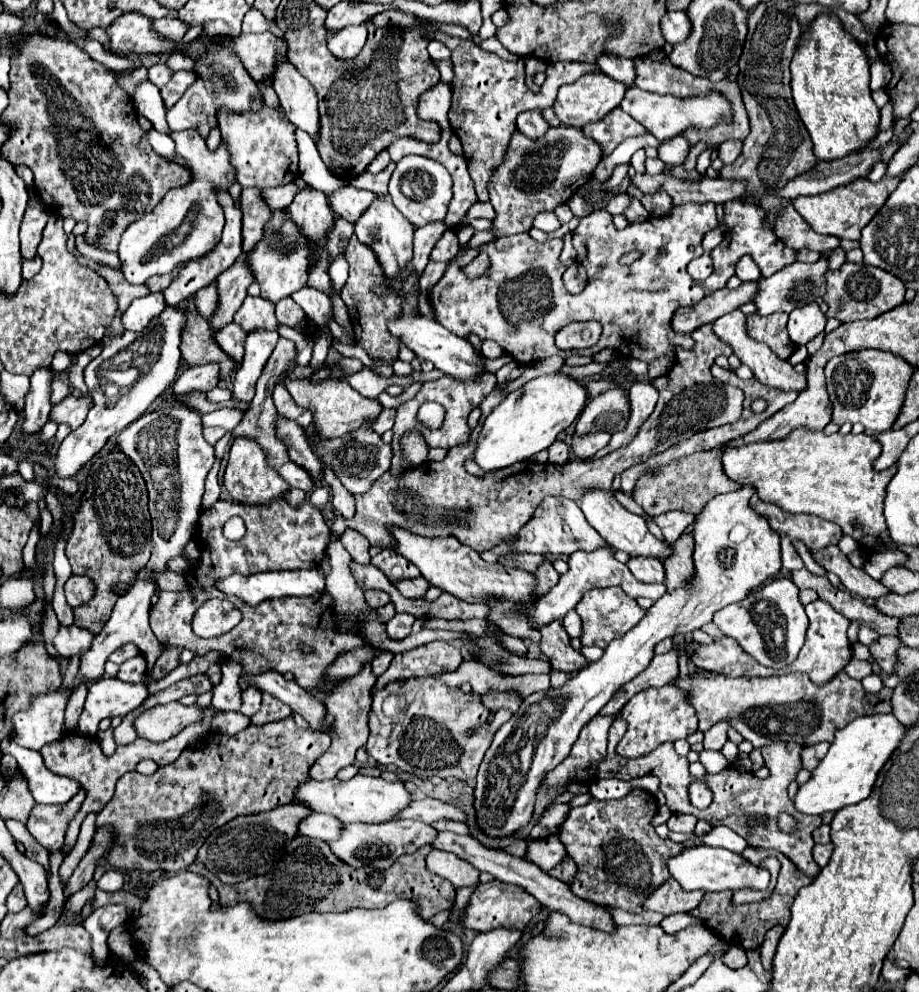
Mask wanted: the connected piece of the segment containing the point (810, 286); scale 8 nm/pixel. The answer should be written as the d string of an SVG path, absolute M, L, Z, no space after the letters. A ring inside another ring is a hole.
M822 256L822 260L818 260L816 264L804 264L804 262L794 262L790 268L786 266L782 272L776 272L768 278L762 278L758 282L758 292L752 298L752 302L756 304L756 314L760 316L770 316L774 312L792 312L794 308L812 304L816 298L824 296L824 288L826 288L826 280L824 280L824 272L828 270L828 260L826 256Z

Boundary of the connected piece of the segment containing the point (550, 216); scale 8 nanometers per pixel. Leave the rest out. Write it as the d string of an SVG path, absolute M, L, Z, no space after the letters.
M540 212L534 216L534 228L542 230L542 232L554 232L558 230L562 224L558 220L558 216L554 216L554 212Z

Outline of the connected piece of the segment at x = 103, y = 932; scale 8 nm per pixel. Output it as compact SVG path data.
M108 904L108 906L102 906L102 908L94 910L84 920L84 928L92 936L92 956L94 956L94 962L98 966L106 964L106 960L110 956L108 944L106 944L106 938L108 938L110 930L124 924L126 918L128 918L128 910L126 910L124 904Z

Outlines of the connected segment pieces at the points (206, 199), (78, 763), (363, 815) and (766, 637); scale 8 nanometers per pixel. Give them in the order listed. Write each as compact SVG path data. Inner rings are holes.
M149 80L136 87L132 98L136 113L144 116L158 132L166 132L174 144L176 152L188 162L192 170L192 182L180 188L172 188L160 204L154 208L154 212L142 216L134 224L130 224L122 240L118 244L118 258L120 258L120 270L124 278L130 284L144 284L150 276L156 274L170 274L178 264L190 262L194 258L200 258L214 250L214 246L220 240L222 228L224 228L224 212L216 200L214 186L228 188L234 178L234 168L230 164L230 154L224 144L216 152L210 152L204 138L194 130L184 132L170 132L166 124L166 108L164 106L160 89Z
M208 708L206 714L204 714L204 718L202 718L202 722L186 726L182 732L178 732L178 736L172 736L170 740L164 740L164 742L148 742L148 740L136 738L134 744L120 746L112 758L106 758L106 756L102 754L100 744L98 744L94 738L90 738L90 736L78 736L78 734L72 734L72 732L66 734L66 736L64 736L62 740L58 740L58 742L46 744L46 746L40 750L46 768L50 768L54 774L62 774L62 776L74 778L78 784L84 786L84 790L87 792L86 799L82 803L80 810L68 826L63 850L69 852L75 845L84 818L89 813L100 812L102 808L106 806L106 802L108 802L108 800L112 798L112 794L114 794L114 784L118 782L118 778L120 778L122 774L134 770L136 764L138 764L140 760L146 760L146 758L152 758L158 766L166 766L166 764L174 762L174 760L180 756L180 752L188 746L188 742L196 740L198 736L202 736L202 734L206 734L206 732L210 730L210 720L212 720L214 716L216 716L216 712L212 712L212 708ZM64 754L72 754L72 756L64 758Z
M356 774L354 778L350 778L346 782L342 782L338 778L322 780L322 782L308 778L302 784L298 784L294 798L300 804L308 806L312 812L330 814L344 824L348 824L348 822L386 822L386 820L396 818L396 814L410 804L410 792L406 790L406 786L400 780L388 782L384 778L370 778L370 776L362 776L362 774Z
M776 578L764 588L748 594L744 600L718 610L712 622L724 632L724 636L736 640L752 658L756 658L756 662L782 670L798 656L808 628L808 616L798 600L798 592L800 590L792 580Z

